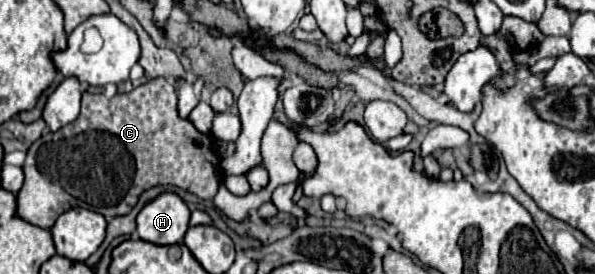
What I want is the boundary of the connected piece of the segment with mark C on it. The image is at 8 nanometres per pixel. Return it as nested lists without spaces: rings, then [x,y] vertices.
[[[153,78],[117,98],[85,92],[79,118],[29,148],[17,212],[25,222],[51,230],[59,214],[75,206],[97,210],[107,220],[129,214],[139,196],[153,186],[179,186],[201,200],[213,200],[223,178],[219,162],[215,140],[179,118],[177,92],[169,80]]]

